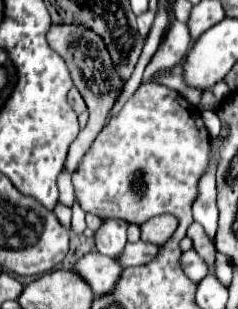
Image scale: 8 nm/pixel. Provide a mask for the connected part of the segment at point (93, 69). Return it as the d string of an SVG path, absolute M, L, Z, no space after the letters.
M51 25L47 31L47 43L63 57L63 61L67 63L67 69L73 77L75 87L79 89L79 93L83 95L87 109L89 109L89 121L87 125L81 129L81 133L77 135L77 139L71 143L67 159L65 159L65 169L69 173L73 173L81 161L81 157L85 155L85 151L89 149L89 145L95 141L97 133L103 129L105 121L109 119L109 113L123 89L123 79L107 51L107 45L103 41L101 35L97 35L95 31L87 29L85 25Z

